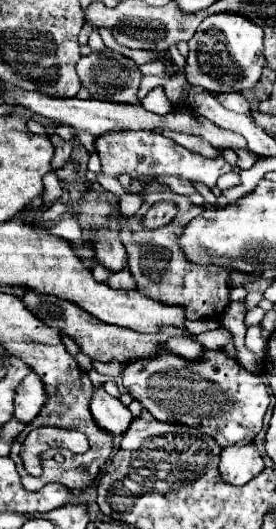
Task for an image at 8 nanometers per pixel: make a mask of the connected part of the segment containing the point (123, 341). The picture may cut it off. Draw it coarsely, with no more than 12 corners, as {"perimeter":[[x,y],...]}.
{"perimeter":[[24,290],[46,326],[76,340],[92,360],[150,358],[152,334],[98,322],[80,306]]}

